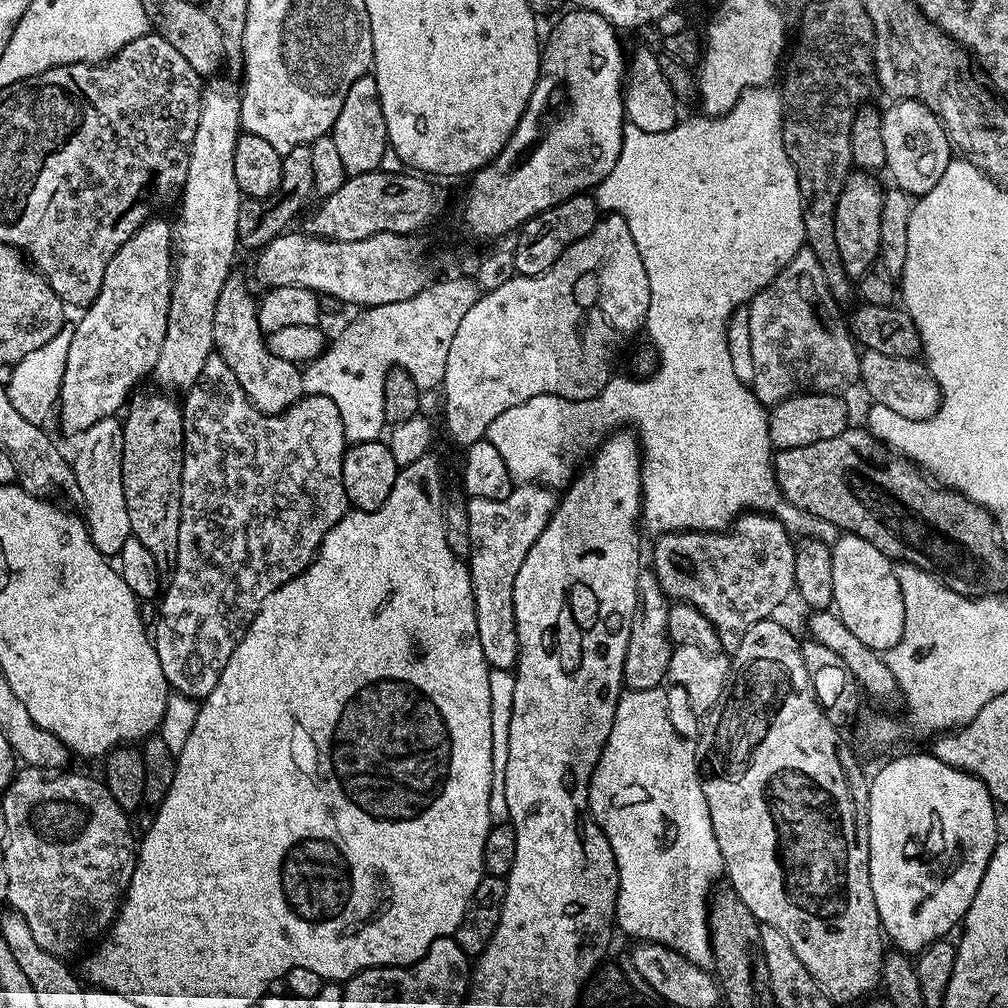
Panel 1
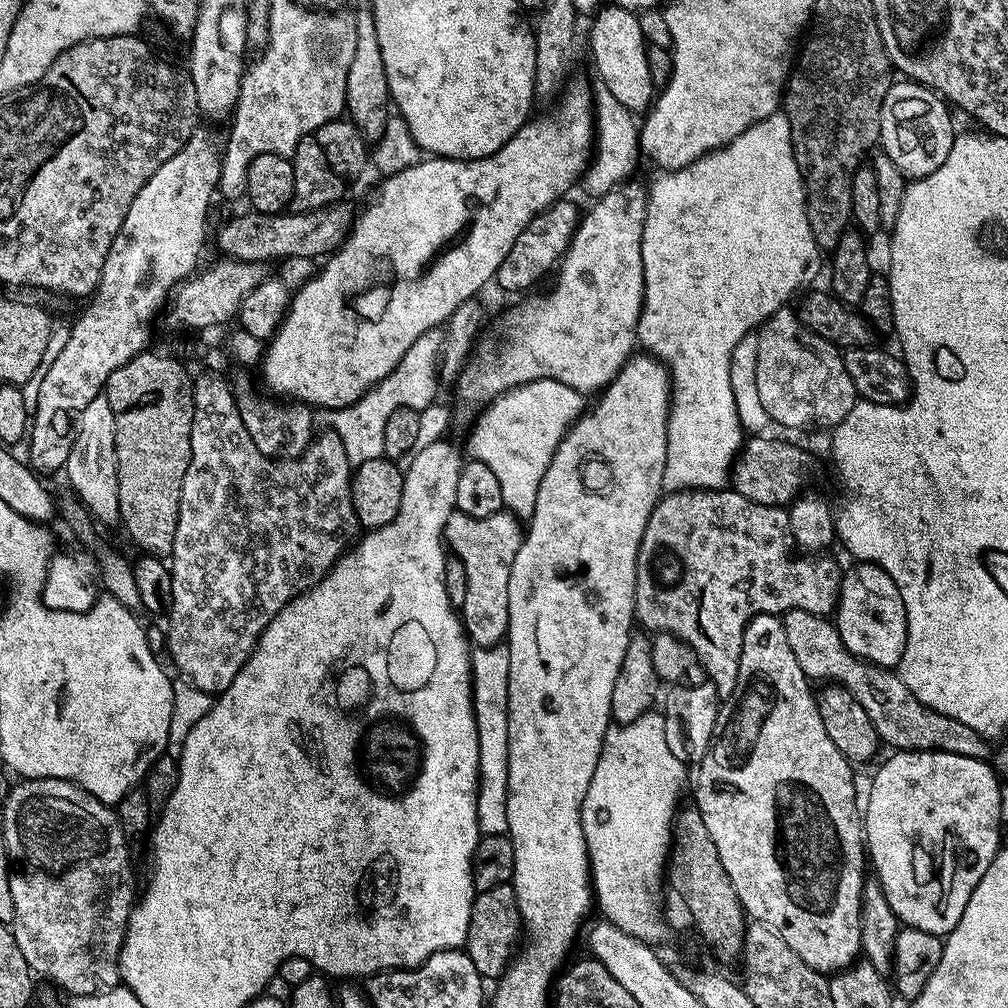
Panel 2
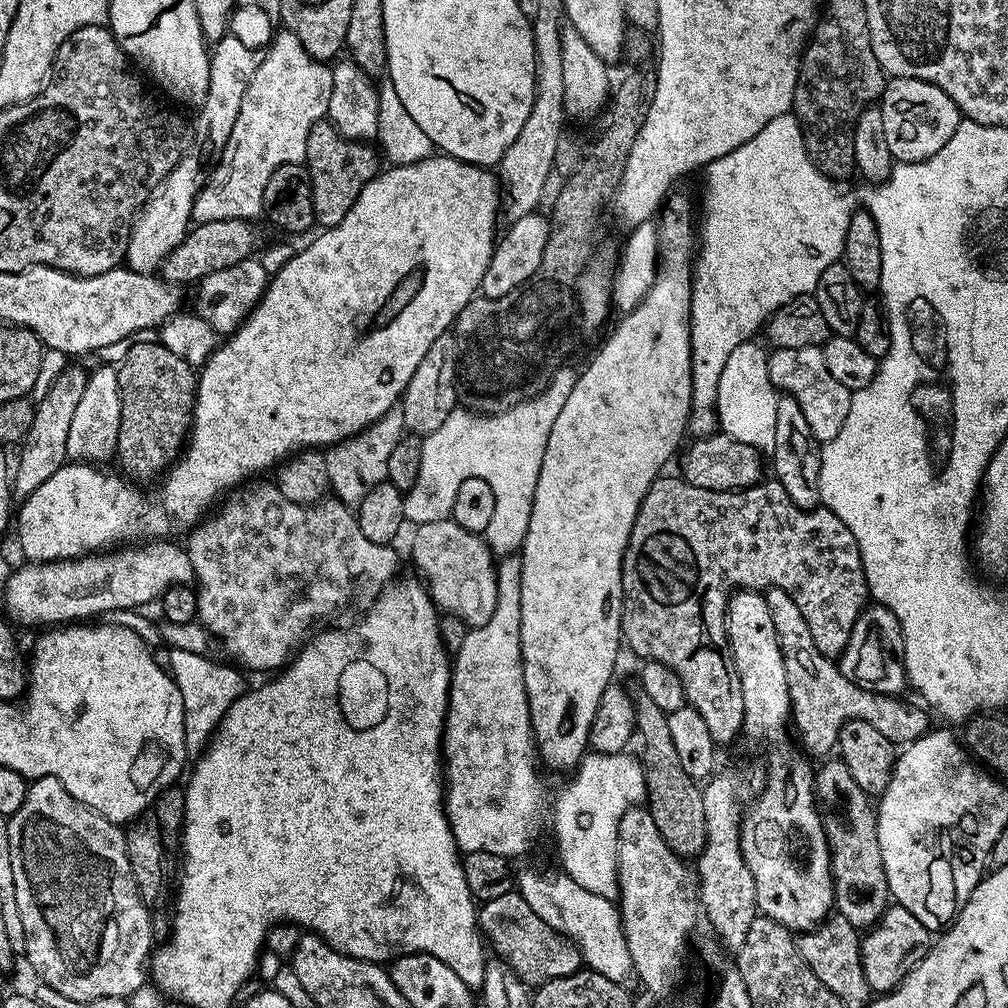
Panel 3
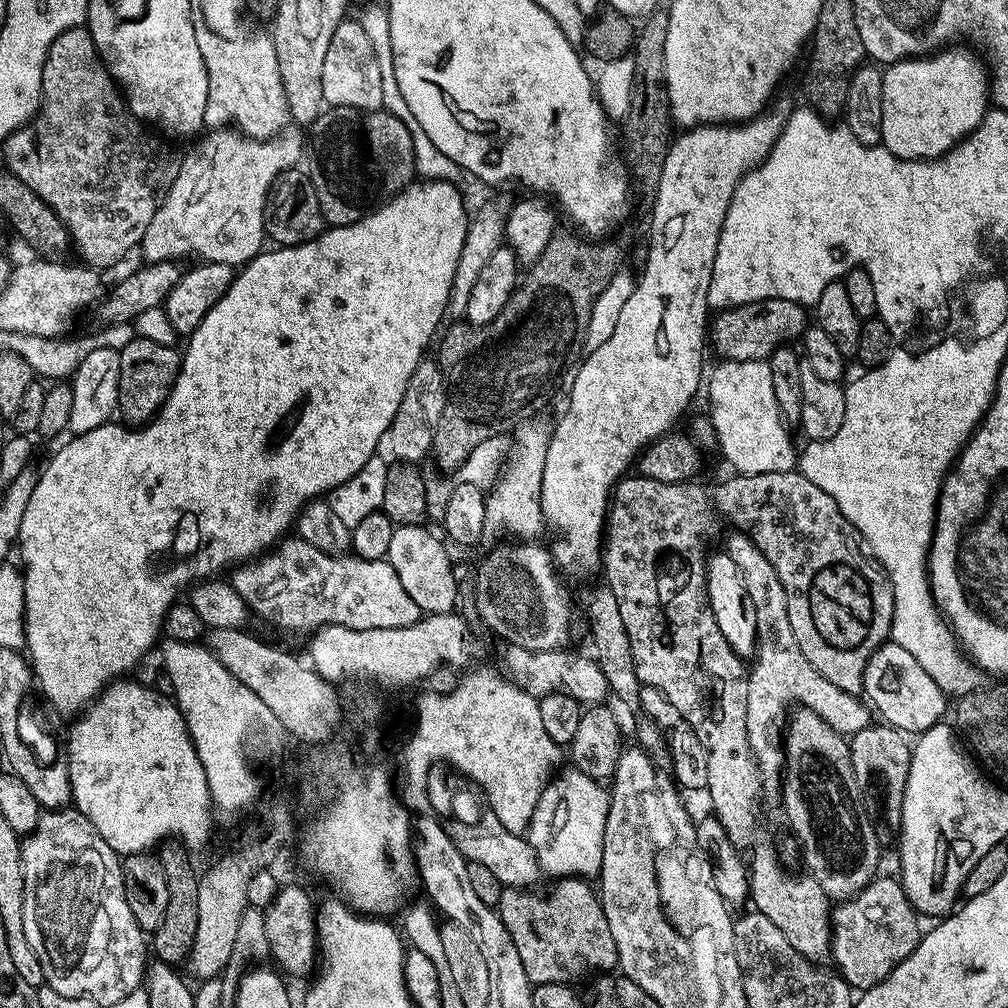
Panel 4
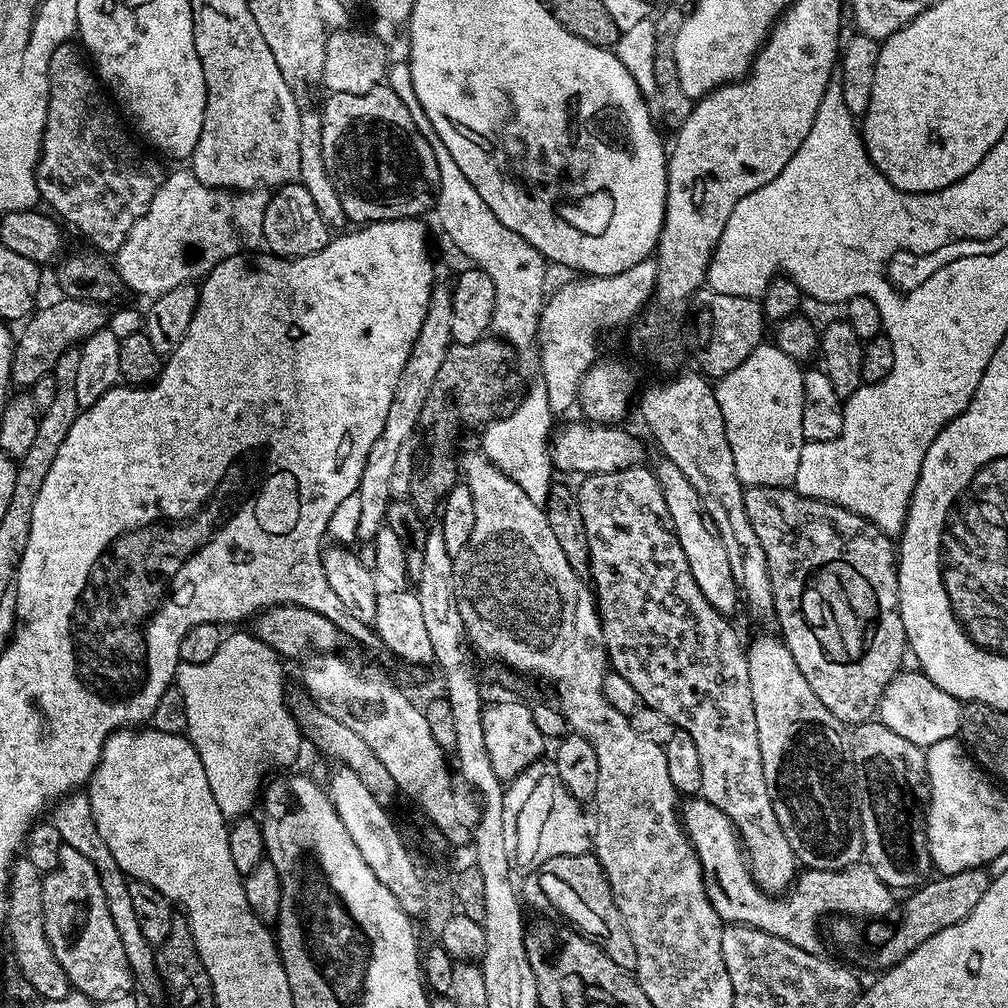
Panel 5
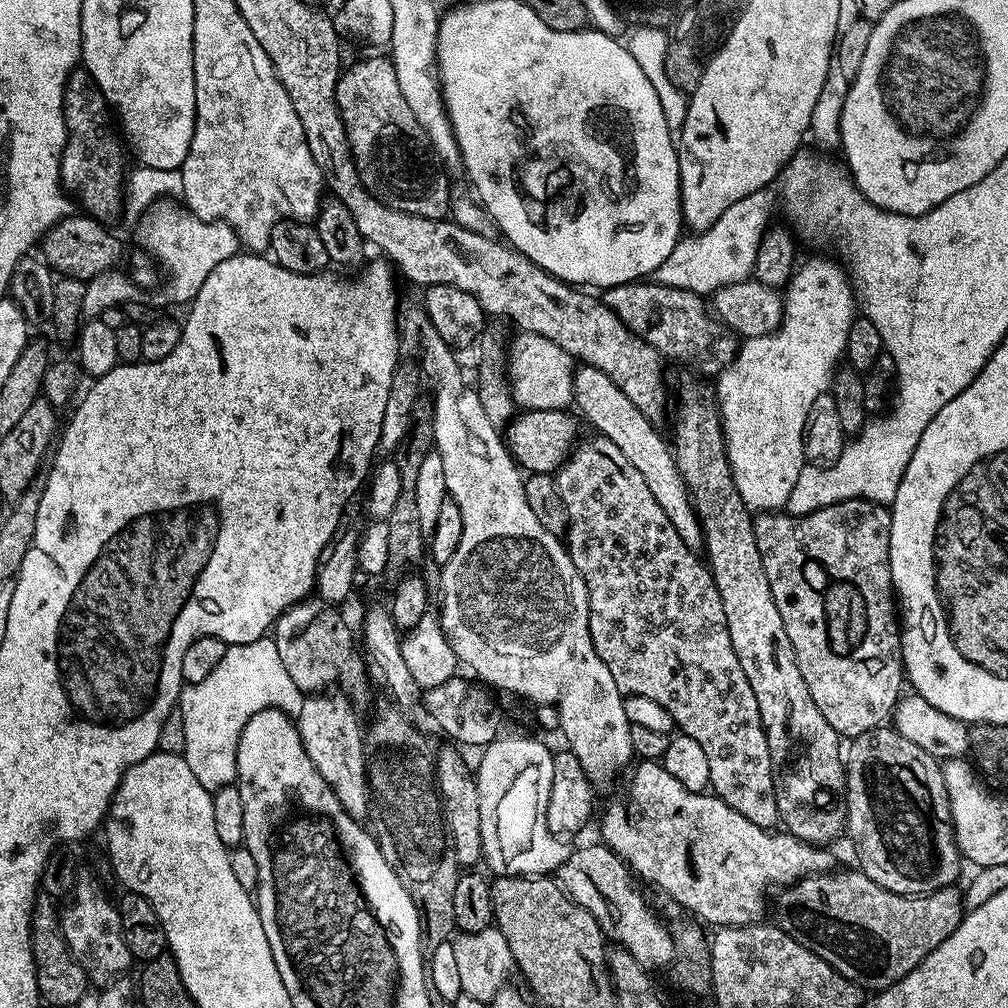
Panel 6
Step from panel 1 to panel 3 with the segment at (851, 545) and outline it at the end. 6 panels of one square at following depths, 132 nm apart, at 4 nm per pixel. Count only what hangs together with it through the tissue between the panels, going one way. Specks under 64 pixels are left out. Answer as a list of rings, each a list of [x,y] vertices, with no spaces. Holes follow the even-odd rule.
[[[883,604],[865,607],[859,622],[850,634],[850,642],[838,657],[840,673],[860,688],[878,694],[900,696],[906,688],[904,674],[904,639],[898,618]]]

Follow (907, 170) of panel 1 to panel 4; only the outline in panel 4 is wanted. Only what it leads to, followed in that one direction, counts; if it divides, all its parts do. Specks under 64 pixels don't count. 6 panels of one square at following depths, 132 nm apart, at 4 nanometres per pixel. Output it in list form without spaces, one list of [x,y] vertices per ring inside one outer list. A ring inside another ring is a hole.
[[[952,46],[947,50],[941,50],[938,52],[933,52],[927,56],[917,56],[911,60],[899,60],[897,64],[889,64],[887,67],[883,69],[884,73],[884,85],[882,86],[882,144],[883,147],[888,148],[890,150],[890,154],[894,154],[898,158],[902,158],[903,160],[936,160],[939,156],[944,156],[952,147],[956,144],[959,144],[960,141],[965,140],[969,136],[971,132],[976,129],[980,125],[981,122],[984,121],[984,115],[987,114],[990,107],[990,73],[986,67],[985,61],[981,59],[979,55],[975,56],[974,53],[971,52],[968,48],[956,48],[960,46]]]

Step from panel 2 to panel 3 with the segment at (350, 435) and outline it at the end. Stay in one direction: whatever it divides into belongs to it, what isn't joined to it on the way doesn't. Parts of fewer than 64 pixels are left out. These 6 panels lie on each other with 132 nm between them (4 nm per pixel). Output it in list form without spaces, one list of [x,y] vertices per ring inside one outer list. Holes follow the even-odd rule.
[[[397,406],[382,414],[378,422],[363,428],[357,436],[351,436],[348,440],[341,440],[339,444],[331,445],[324,452],[331,495],[343,504],[358,506],[374,486],[387,481],[390,454],[394,446],[398,446],[400,437],[405,435],[405,432],[403,410]]]

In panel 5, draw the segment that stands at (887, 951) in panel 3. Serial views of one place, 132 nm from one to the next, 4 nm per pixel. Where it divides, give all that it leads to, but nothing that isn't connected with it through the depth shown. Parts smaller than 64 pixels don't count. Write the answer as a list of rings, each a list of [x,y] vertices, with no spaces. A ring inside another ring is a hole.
[[[703,798],[685,799],[682,804],[682,823],[684,832],[688,835],[692,849],[696,851],[696,857],[702,866],[704,890],[708,893],[714,910],[720,915],[720,919],[725,925],[745,924],[746,926],[754,926],[766,934],[774,934],[778,938],[790,942],[802,950],[819,953],[821,951],[820,940],[822,944],[821,929],[820,932],[816,929],[816,919],[819,916],[824,916],[823,918],[831,917],[833,914],[839,914],[844,918],[884,916],[892,908],[893,889],[888,888],[886,882],[882,882],[882,878],[878,878],[878,874],[874,874],[874,870],[867,862],[852,864],[850,867],[837,872],[834,870],[823,872],[817,868],[804,868],[797,875],[796,883],[787,892],[783,894],[763,892],[752,881],[752,872],[748,868],[748,862],[736,828],[730,822],[730,818],[726,818],[726,814],[722,814],[722,810],[718,810],[718,806],[706,802]]]

